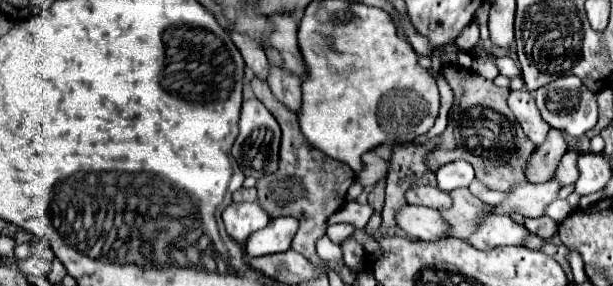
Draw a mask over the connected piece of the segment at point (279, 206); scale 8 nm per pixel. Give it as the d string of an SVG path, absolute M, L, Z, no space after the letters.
M253 79L251 87L253 87L257 99L263 105L267 105L267 109L277 117L277 123L281 125L281 131L283 131L279 171L273 173L271 177L263 177L257 181L257 185L255 185L257 195L259 195L257 203L273 219L281 217L281 215L295 217L299 221L299 231L295 235L295 251L303 253L311 263L327 267L327 263L321 261L321 257L315 251L315 241L325 235L327 217L345 205L345 195L347 195L349 185L355 181L355 173L341 161L327 157L323 151L313 147L309 141L305 143L305 135L299 129L297 115L291 113L287 107L279 105L279 101L275 101L275 97L265 81Z

